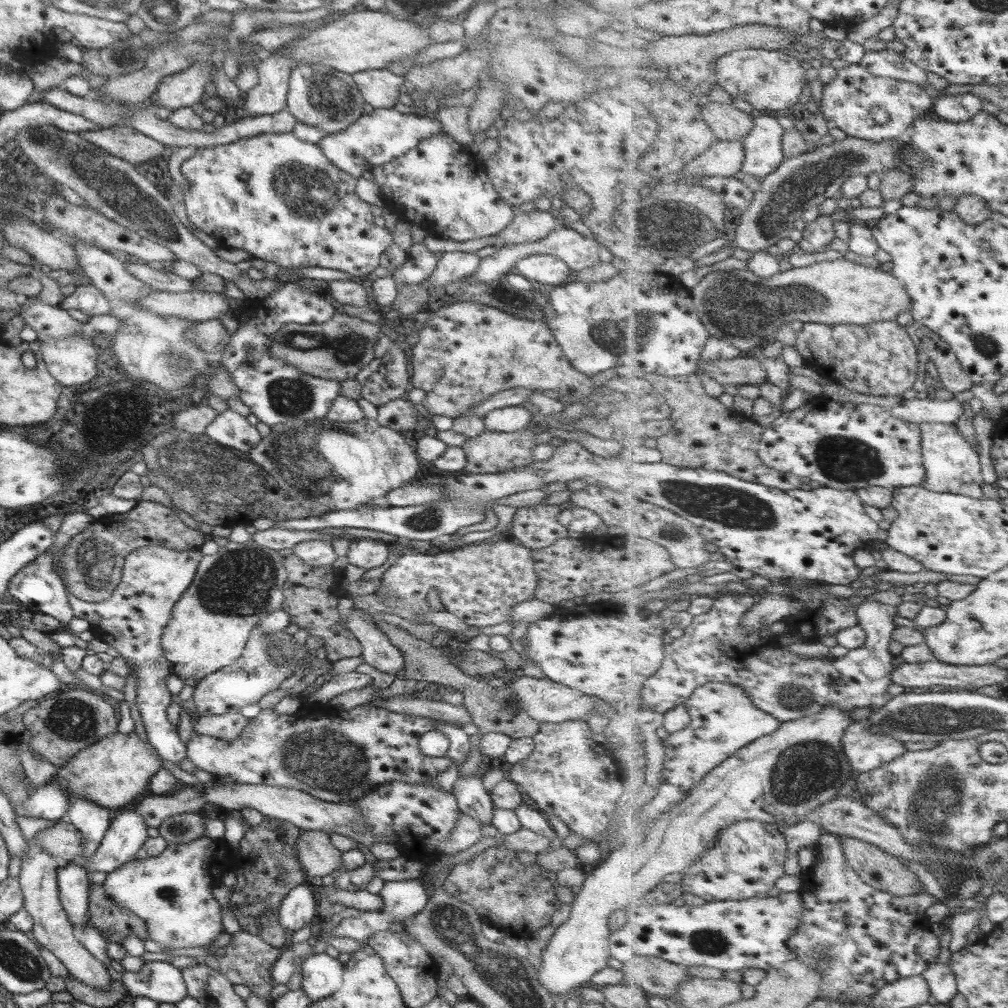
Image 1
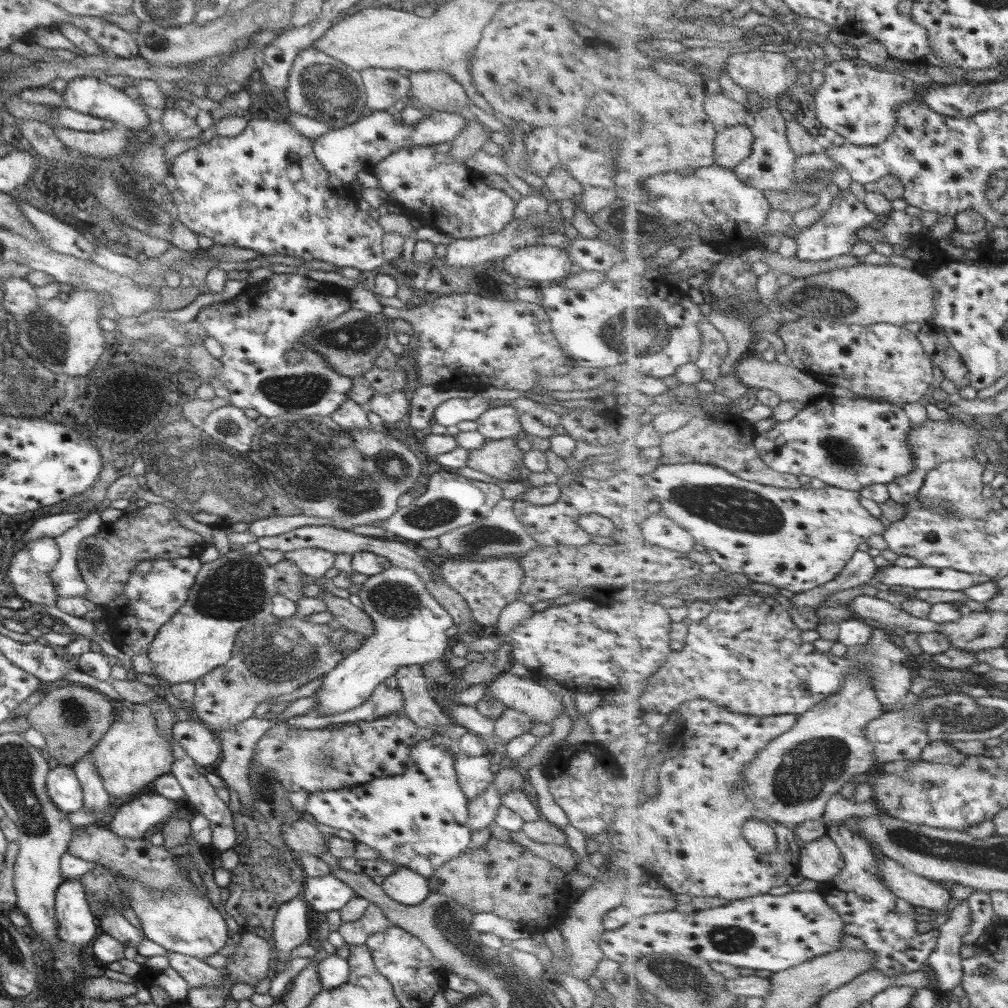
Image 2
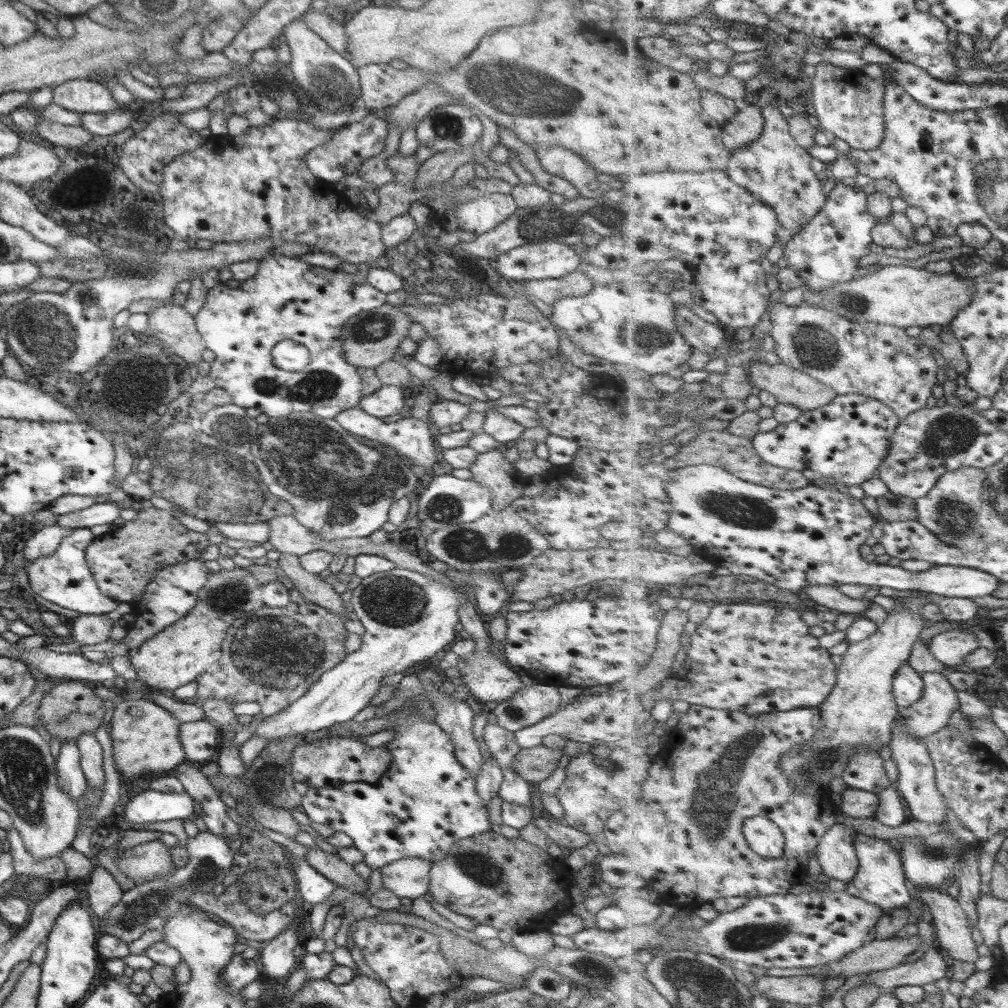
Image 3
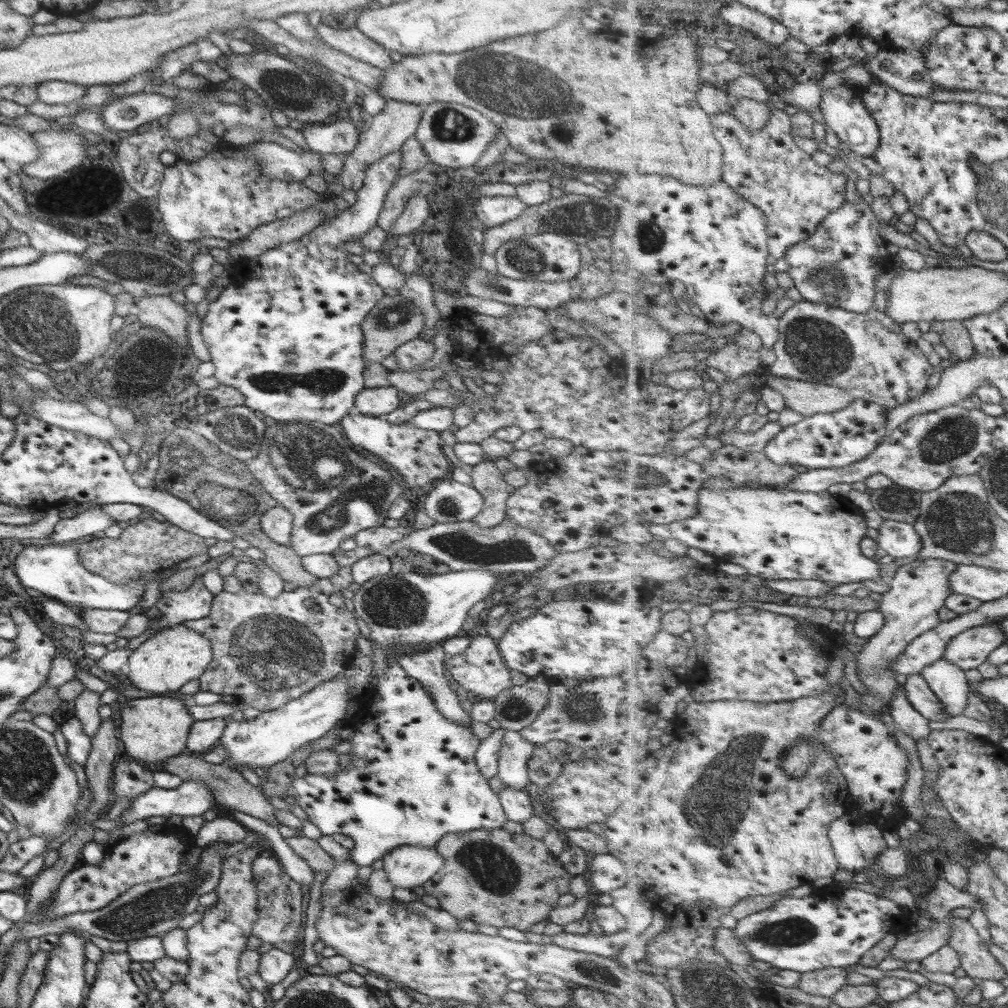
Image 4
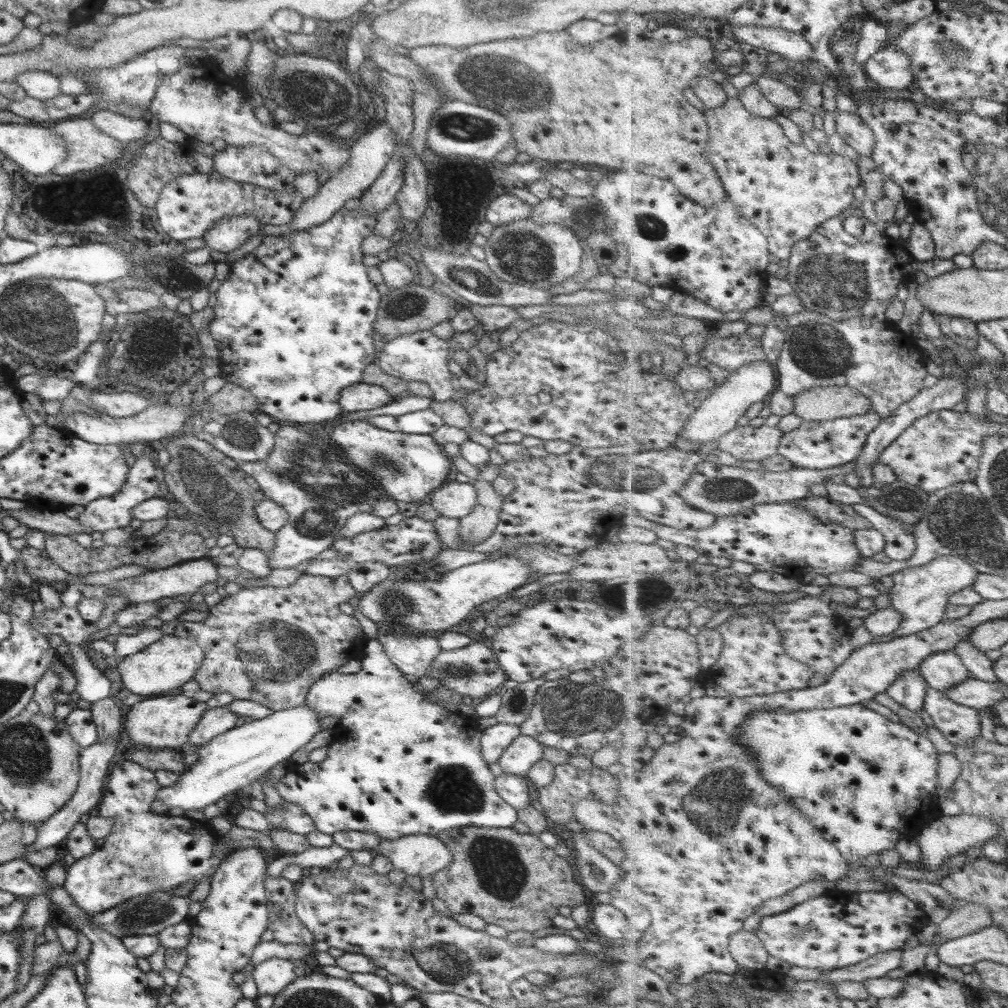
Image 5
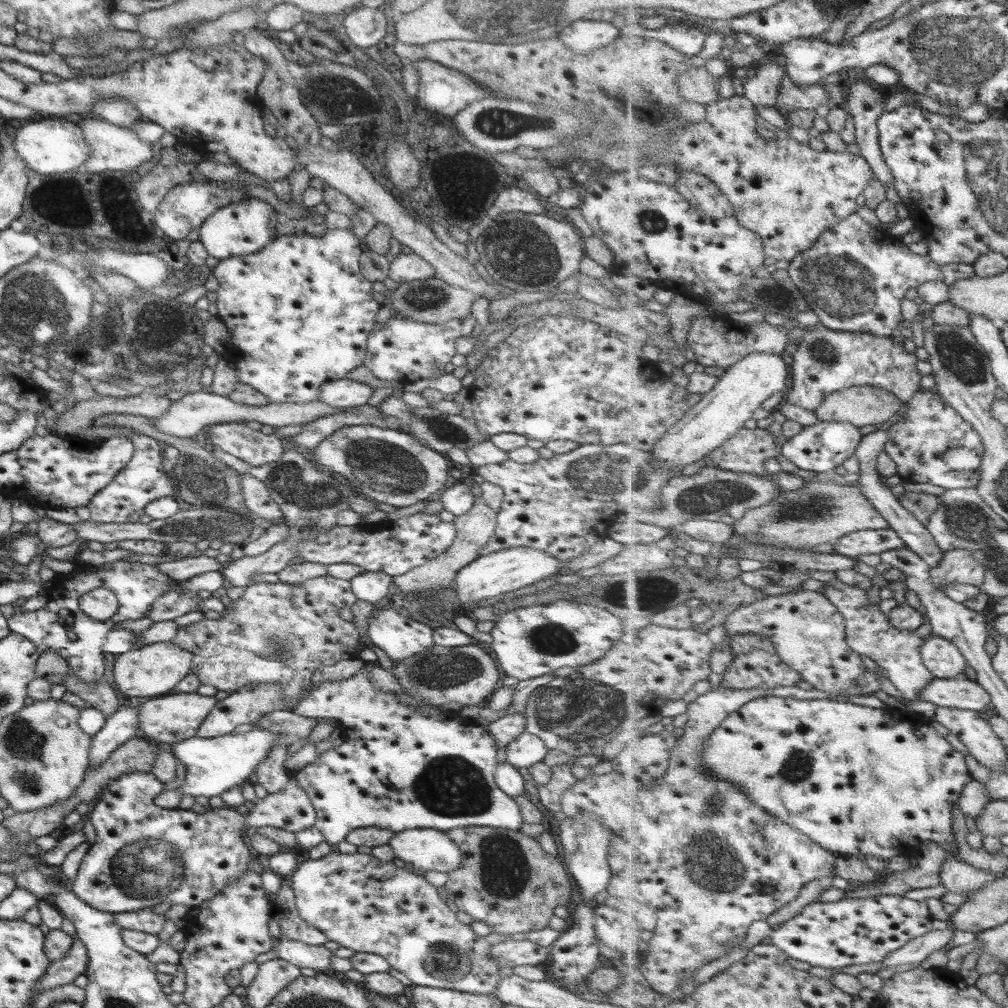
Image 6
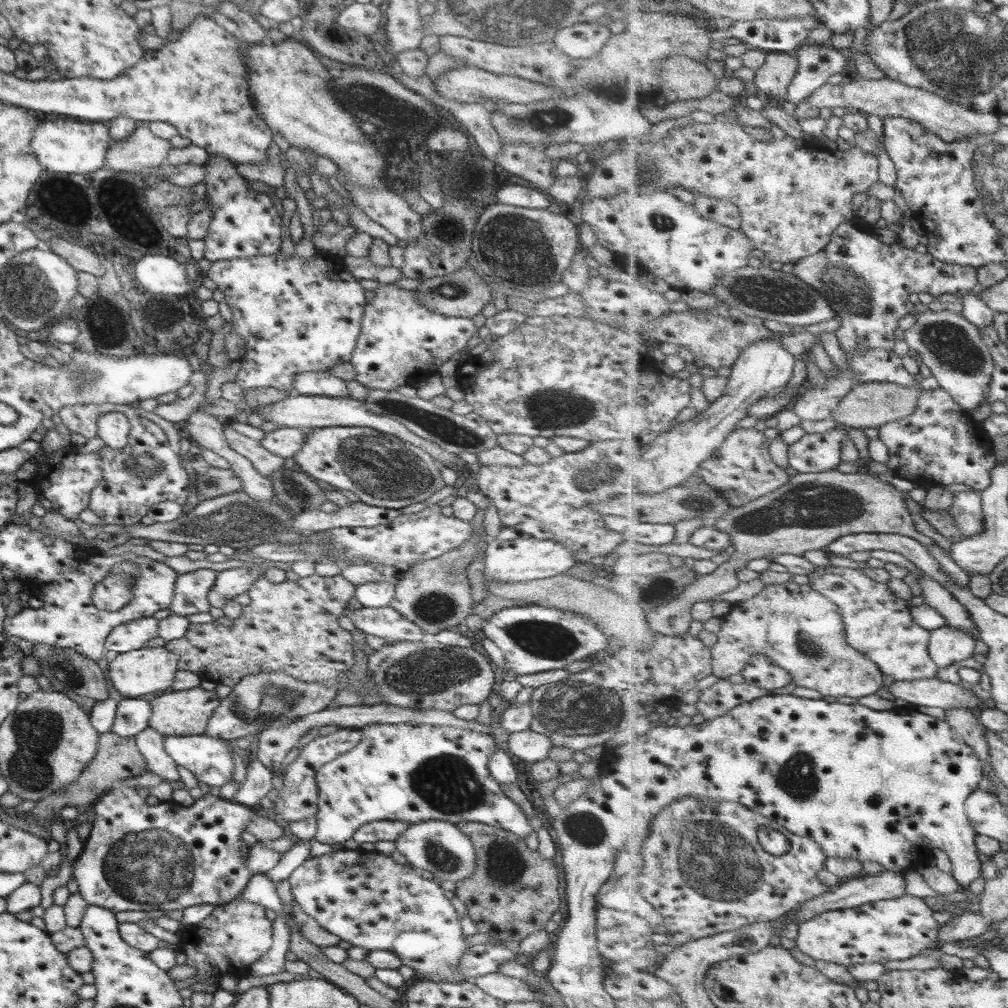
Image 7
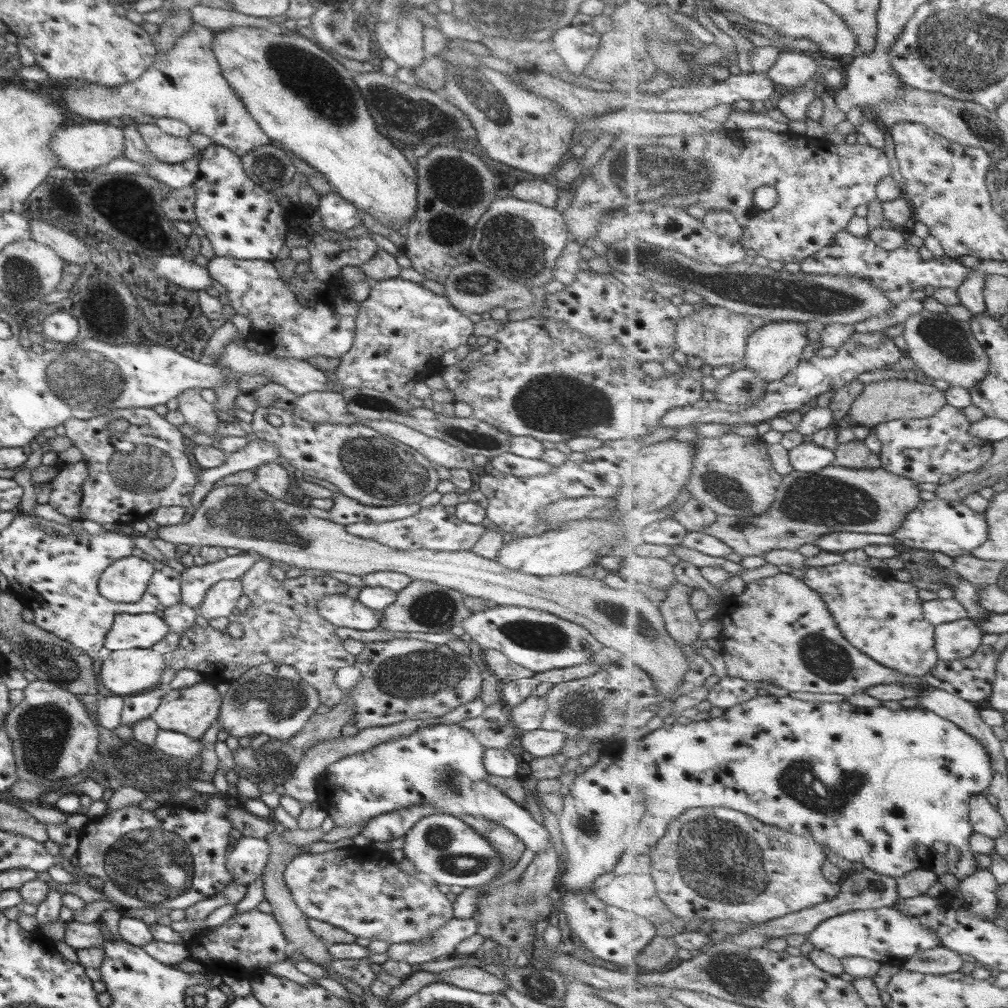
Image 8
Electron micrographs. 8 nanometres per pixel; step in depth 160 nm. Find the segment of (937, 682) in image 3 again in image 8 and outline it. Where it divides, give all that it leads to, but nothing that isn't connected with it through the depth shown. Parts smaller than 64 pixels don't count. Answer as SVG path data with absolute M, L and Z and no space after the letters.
M969 617L936 626L936 649L940 660L959 660L973 656L983 644L982 628Z

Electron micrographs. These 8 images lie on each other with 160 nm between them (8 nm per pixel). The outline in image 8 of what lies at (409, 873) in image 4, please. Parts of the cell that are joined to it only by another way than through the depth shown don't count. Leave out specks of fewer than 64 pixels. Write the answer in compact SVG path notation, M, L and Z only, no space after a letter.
M433 814L421 818L404 834L402 844L404 858L414 864L416 872L425 872L435 884L461 886L463 889L479 887L502 874L502 858L490 846L489 841L479 836L459 817L449 814Z

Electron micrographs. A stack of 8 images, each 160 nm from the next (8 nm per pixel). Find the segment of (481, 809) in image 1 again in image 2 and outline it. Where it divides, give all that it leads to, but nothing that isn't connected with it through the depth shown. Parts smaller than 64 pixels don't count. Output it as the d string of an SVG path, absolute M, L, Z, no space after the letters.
M456 756L453 768L457 782L468 798L479 797L486 790L489 781L494 780L494 774L488 769L491 759L488 756Z

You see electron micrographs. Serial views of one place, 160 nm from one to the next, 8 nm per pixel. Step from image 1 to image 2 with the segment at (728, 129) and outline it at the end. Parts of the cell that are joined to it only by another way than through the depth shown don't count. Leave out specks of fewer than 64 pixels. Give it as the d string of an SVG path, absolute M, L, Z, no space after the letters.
M723 93L706 94L704 101L705 110L718 130L739 125L751 126L755 123L755 114L747 110L747 105L741 105L730 96Z

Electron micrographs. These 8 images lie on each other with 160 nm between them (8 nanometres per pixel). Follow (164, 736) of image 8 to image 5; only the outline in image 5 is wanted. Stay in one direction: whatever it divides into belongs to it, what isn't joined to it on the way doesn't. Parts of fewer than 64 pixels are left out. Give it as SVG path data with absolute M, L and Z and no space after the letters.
M301 705L273 711L259 720L248 720L238 728L231 728L215 736L208 744L187 749L197 754L197 760L179 775L175 784L160 788L156 792L155 800L162 802L168 809L179 808L183 812L202 811L205 806L216 804L223 799L225 794L247 790L253 780L271 772L271 768L276 764L288 765L290 756L303 748L320 731L319 721L315 710L311 711Z

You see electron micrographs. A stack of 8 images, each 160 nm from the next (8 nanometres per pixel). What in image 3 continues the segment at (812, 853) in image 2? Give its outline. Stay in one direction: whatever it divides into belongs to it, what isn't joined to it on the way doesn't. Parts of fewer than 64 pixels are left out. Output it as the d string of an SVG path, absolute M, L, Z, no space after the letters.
M835 824L818 846L817 858L822 874L846 883L853 880L860 867L856 849L857 830Z

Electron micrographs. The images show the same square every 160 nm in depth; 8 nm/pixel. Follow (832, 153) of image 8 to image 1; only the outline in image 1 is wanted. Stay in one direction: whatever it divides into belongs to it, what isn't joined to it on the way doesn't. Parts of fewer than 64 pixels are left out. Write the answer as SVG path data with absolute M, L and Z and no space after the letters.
M760 115L754 119L755 126L743 138L746 159L743 170L747 174L759 176L763 180L775 172L784 162L783 126L770 115Z

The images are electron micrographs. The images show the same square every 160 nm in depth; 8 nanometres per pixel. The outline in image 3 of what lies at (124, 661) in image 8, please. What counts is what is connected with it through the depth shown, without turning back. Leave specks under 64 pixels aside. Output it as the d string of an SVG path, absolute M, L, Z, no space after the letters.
M237 566L229 571L221 569L218 573L208 573L203 588L197 591L198 601L194 607L177 622L144 640L128 656L138 681L162 692L197 682L198 677L221 656L220 642L232 622L264 605L261 600L263 585Z

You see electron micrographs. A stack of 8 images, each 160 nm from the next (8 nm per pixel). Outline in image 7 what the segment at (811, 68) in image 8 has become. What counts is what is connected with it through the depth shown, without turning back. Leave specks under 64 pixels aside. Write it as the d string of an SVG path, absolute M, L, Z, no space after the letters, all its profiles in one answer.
M768 53L765 64L755 72L752 84L759 96L780 104L788 97L789 85L799 70L798 60L786 53Z

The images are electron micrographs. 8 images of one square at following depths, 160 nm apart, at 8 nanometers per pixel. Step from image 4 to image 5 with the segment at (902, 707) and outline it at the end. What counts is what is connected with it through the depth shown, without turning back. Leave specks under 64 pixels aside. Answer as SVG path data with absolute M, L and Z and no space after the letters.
M920 669L909 670L888 688L886 694L905 709L917 713L924 710L928 683L921 675Z

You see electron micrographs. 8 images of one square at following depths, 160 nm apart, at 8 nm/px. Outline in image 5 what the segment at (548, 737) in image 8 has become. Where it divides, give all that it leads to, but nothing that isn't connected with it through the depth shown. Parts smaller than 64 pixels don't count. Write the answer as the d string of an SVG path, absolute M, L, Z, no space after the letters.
M517 736L496 760L503 773L522 776L542 756L543 745L529 736Z

